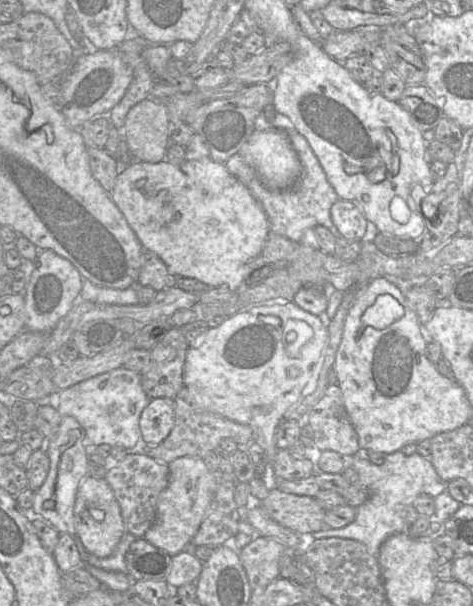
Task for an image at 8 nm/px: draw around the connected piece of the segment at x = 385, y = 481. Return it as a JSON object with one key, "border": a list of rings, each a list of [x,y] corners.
{"border":[[[401,451],[385,455],[382,465],[375,465],[369,460],[361,459],[357,453],[352,456],[352,468],[359,475],[359,483],[369,492],[369,499],[356,508],[355,520],[340,529],[324,529],[312,533],[314,539],[342,538],[363,543],[370,555],[378,557],[379,550],[384,541],[395,534],[407,532],[405,530],[405,510],[423,495],[435,498],[447,490],[444,482],[432,463],[420,456],[417,452],[406,456]]]}

